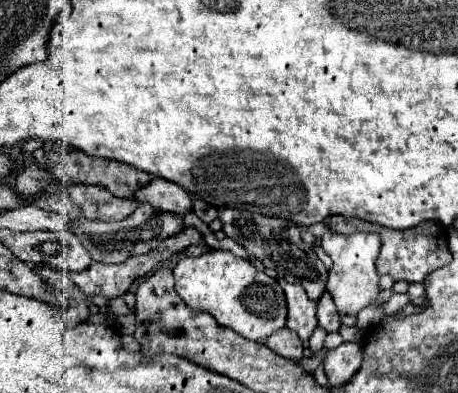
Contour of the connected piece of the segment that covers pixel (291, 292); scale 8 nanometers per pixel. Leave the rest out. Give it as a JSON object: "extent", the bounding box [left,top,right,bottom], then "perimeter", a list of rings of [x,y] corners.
{"extent":[279,277,317,341],"perimeter":[[[279,277],[279,285],[285,291],[287,297],[287,327],[293,329],[301,341],[307,341],[313,333],[313,329],[317,327],[317,317],[315,317],[315,309],[317,303],[311,301],[305,293],[305,289],[301,289],[301,285],[291,285],[285,279]]]}

